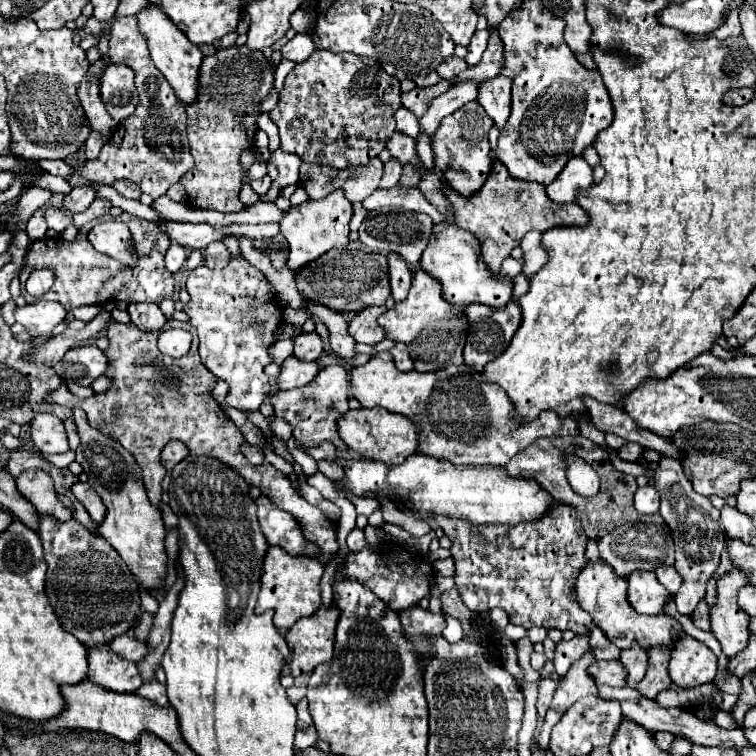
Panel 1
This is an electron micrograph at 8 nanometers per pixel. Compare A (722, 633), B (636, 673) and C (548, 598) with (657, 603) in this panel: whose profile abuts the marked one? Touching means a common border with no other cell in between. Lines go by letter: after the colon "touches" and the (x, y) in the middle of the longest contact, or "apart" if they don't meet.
A: apart
B: apart
C: apart

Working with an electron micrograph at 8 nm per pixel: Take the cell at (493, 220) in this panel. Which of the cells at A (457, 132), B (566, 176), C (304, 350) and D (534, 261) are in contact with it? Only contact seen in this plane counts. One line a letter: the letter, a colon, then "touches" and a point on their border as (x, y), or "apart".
A: touches (477, 191)
B: touches (556, 202)
C: apart
D: touches (528, 232)

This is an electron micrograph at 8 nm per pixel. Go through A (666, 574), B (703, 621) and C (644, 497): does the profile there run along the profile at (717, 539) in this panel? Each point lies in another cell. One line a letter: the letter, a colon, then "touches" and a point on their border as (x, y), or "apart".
A: touches (681, 578)
B: touches (695, 607)
C: touches (659, 495)

